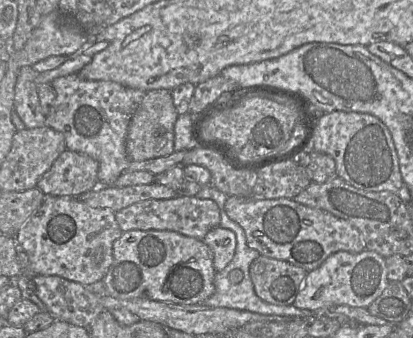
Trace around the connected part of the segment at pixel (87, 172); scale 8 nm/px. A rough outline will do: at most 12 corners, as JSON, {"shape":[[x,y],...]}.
{"shape":[[66,149],[37,187],[79,197],[99,187],[99,163]]}

